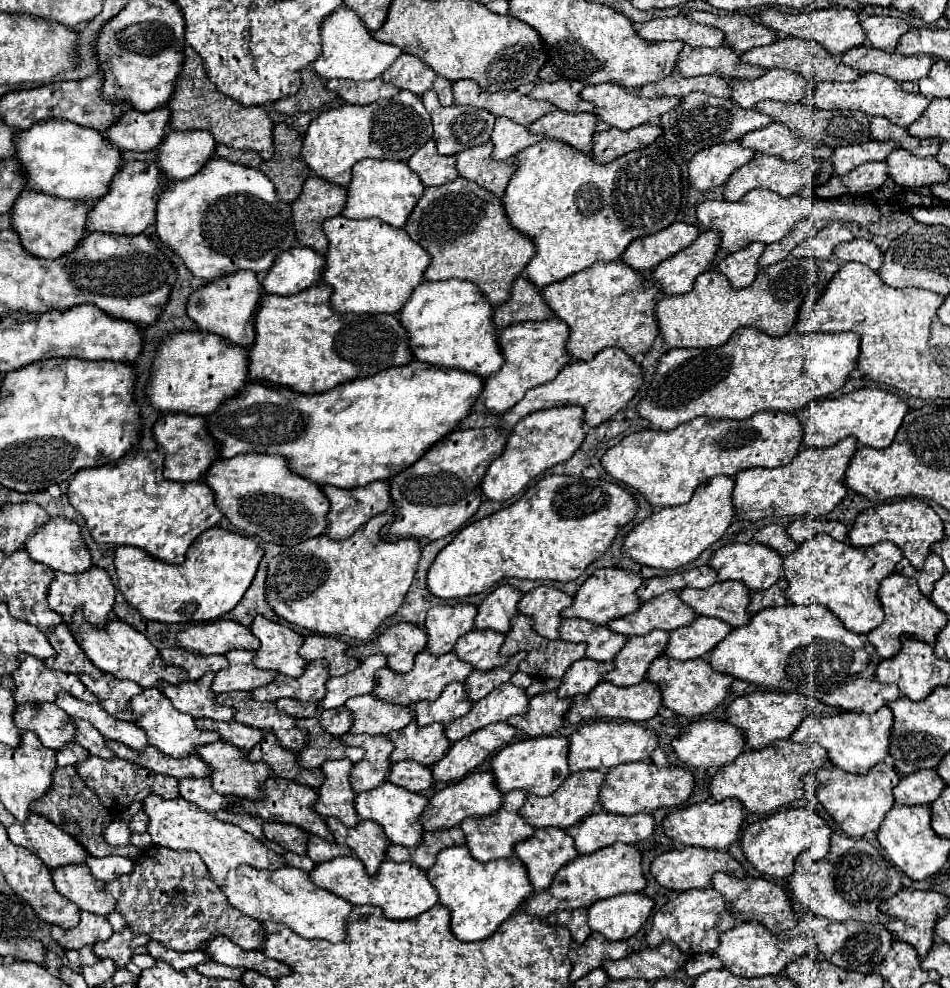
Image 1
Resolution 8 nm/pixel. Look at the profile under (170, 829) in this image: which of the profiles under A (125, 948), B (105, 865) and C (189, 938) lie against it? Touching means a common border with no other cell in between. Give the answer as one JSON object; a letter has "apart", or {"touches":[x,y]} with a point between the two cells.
{"A":"apart","B":"apart","C":{"touches":[197,854]}}

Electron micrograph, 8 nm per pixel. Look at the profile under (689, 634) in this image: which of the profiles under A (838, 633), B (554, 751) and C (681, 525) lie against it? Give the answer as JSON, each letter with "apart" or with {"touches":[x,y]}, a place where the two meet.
{"A":{"touches":[719,641]},"B":"apart","C":"apart"}

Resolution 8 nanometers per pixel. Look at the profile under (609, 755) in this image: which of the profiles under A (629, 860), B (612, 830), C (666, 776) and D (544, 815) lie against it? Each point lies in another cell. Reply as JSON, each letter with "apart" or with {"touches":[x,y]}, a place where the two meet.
{"A":"apart","B":"apart","C":{"touches":[627,762]},"D":{"touches":[587,769]}}

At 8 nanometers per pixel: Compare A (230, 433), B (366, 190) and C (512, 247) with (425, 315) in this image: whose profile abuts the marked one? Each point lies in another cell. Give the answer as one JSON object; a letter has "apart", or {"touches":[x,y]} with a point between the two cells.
{"A":{"touches":[450,367]},"B":"apart","C":{"touches":[465,280]}}

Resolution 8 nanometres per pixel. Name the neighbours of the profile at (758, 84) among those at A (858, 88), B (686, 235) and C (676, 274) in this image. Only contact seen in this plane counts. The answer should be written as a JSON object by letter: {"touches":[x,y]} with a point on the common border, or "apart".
{"A":{"touches":[808,92]},"B":"apart","C":"apart"}

